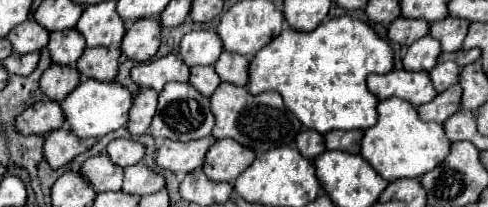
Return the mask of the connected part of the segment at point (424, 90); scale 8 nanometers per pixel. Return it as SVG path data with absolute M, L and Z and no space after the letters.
M390 71L384 75L370 75L368 77L368 91L382 99L398 97L408 103L422 105L434 99L434 87L430 83L428 73L412 73L412 71Z

